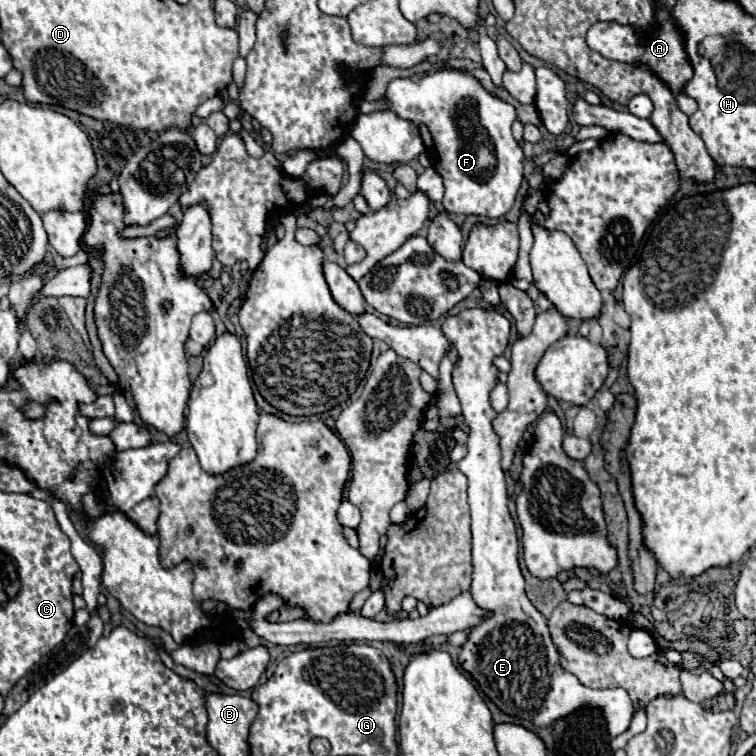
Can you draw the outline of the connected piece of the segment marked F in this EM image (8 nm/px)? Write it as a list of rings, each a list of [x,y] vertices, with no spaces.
[[[437,70],[419,78],[417,82],[409,78],[393,80],[385,94],[391,100],[389,110],[397,112],[405,120],[413,120],[419,126],[427,154],[433,158],[433,166],[443,176],[445,198],[443,206],[455,214],[479,214],[489,218],[503,218],[517,196],[523,180],[523,148],[511,136],[511,124],[517,112],[511,104],[489,94],[477,78],[465,74],[463,70]]]

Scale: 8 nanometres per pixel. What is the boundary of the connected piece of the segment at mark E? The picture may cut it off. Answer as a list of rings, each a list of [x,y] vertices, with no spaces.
[[[471,308],[463,310],[457,316],[449,316],[443,322],[443,334],[447,340],[457,348],[459,362],[453,368],[453,386],[463,406],[463,416],[471,428],[469,432],[469,452],[459,462],[449,462],[447,470],[459,470],[469,478],[469,506],[471,506],[471,530],[473,530],[473,582],[471,582],[471,596],[475,604],[487,612],[487,616],[473,628],[469,628],[467,642],[461,646],[459,664],[463,670],[467,670],[483,690],[483,694],[505,714],[515,716],[519,720],[529,720],[537,728],[547,728],[555,720],[565,718],[573,714],[575,710],[583,708],[597,708],[603,712],[607,722],[609,736],[623,734],[633,716],[633,704],[629,700],[629,694],[623,688],[615,690],[593,690],[583,686],[573,674],[561,668],[559,664],[559,652],[551,642],[547,618],[529,602],[525,594],[525,578],[521,574],[517,554],[519,554],[519,540],[515,534],[513,518],[507,510],[507,484],[505,474],[499,466],[499,438],[493,432],[491,420],[495,418],[495,410],[489,404],[489,392],[497,384],[497,368],[493,366],[493,358],[501,356],[509,342],[511,322],[495,308],[483,310],[483,308]]]

